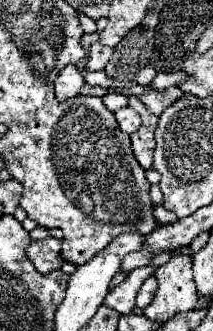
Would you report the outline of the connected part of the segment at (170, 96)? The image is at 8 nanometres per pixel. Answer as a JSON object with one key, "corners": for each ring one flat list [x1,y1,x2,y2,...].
{"corners":[[151,86,145,88,145,92,139,96,139,100,147,106,147,110,155,116,159,116,163,112,163,108,167,108,169,104,173,104,183,92,177,86,171,86,167,90,153,90]]}

